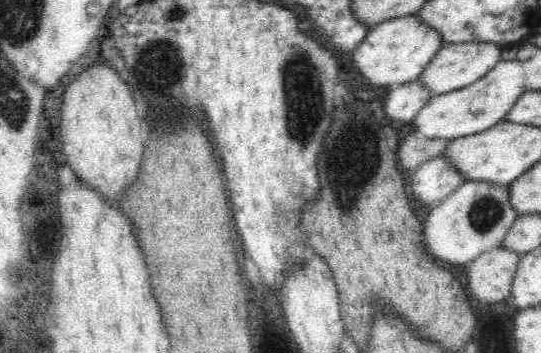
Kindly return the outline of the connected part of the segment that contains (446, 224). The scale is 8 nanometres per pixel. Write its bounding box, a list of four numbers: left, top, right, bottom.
[424,180,518,265]

